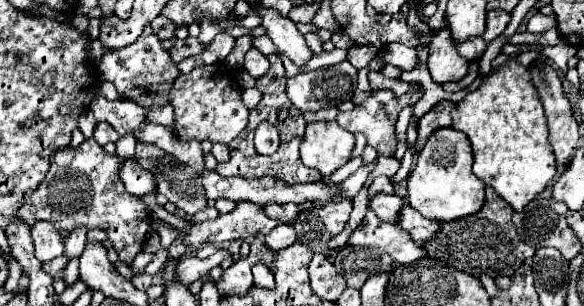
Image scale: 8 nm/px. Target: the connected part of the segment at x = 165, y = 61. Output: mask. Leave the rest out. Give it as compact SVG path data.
M150 26L144 28L138 42L122 48L122 50L116 50L116 52L104 52L98 68L104 74L104 80L112 82L122 98L128 98L140 106L150 108L150 112L148 112L150 122L162 124L172 130L174 112L172 112L172 106L168 104L168 92L178 76L178 68L172 62L170 54L162 48L160 40L156 38L156 34Z

